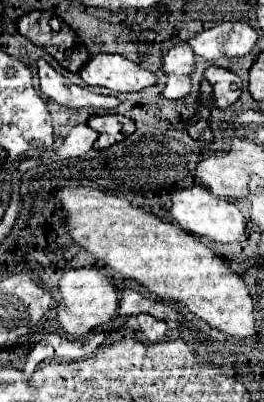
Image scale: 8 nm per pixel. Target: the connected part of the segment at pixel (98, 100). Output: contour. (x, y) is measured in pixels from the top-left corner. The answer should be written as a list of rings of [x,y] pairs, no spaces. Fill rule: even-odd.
[[[43,58],[37,60],[37,70],[39,70],[39,86],[45,96],[55,100],[57,104],[63,104],[67,108],[115,108],[121,104],[119,98],[115,96],[101,96],[93,94],[87,88],[81,88],[67,78],[63,78],[57,70],[53,70]]]

